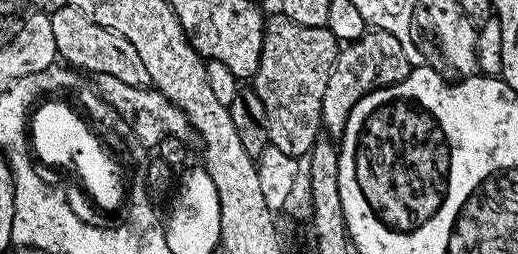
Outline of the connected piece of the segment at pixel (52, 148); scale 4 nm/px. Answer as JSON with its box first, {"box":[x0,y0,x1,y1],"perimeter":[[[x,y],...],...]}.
{"box":[30,100,126,211],"perimeter":[[[56,100],[39,104],[30,119],[30,141],[37,160],[74,171],[81,179],[79,182],[83,190],[89,193],[93,199],[91,202],[99,210],[109,211],[120,207],[126,194],[121,166],[109,157],[111,154],[104,150],[100,139],[89,129],[87,120],[70,106]]]}

